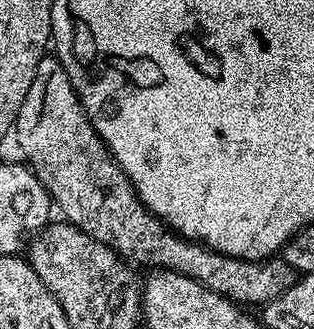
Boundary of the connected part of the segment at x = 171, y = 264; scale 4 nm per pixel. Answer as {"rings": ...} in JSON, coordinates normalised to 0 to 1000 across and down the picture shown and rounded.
{"rings":[[[146,170],[131,179],[124,207],[111,207],[111,243],[99,243],[73,328],[54,343],[51,407],[54,444],[83,480],[70,483],[137,559],[166,623],[207,647],[197,650],[204,672],[341,742],[414,799],[439,796],[459,815],[554,821],[783,933],[841,933],[949,854],[946,821],[898,796],[892,781],[838,796],[739,784],[561,711],[519,666],[490,663],[303,401],[182,173]]]}

